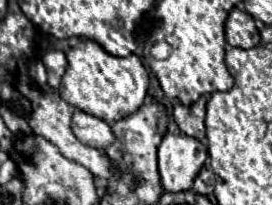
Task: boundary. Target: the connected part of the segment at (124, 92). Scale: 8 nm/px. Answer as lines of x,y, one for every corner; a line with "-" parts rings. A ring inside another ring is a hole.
82,39
78,47
66,53
66,57
68,57
68,67
62,77
60,97
72,107
112,125
114,121
134,113
144,103
144,87
148,93
150,75
138,55
132,53
130,57
114,57
106,53
96,41
-
144,77
146,77
146,85
144,85

